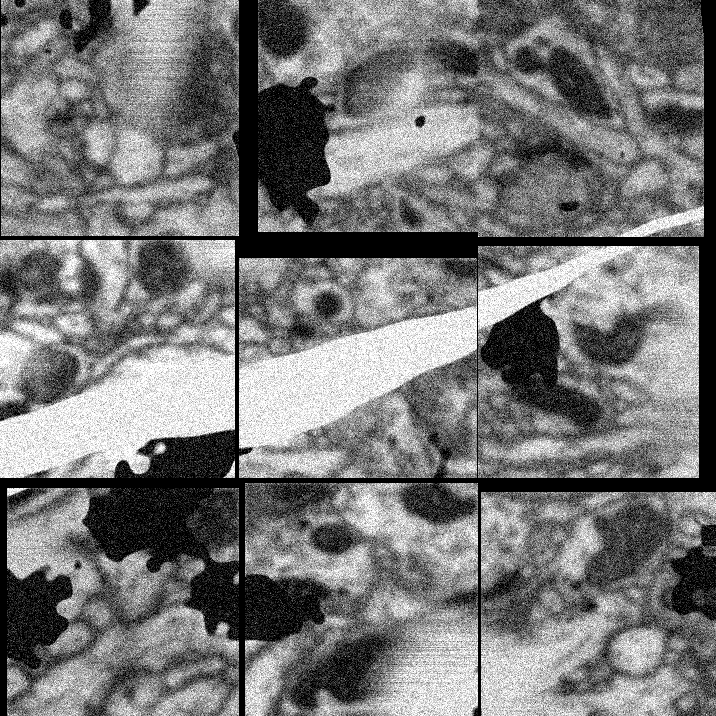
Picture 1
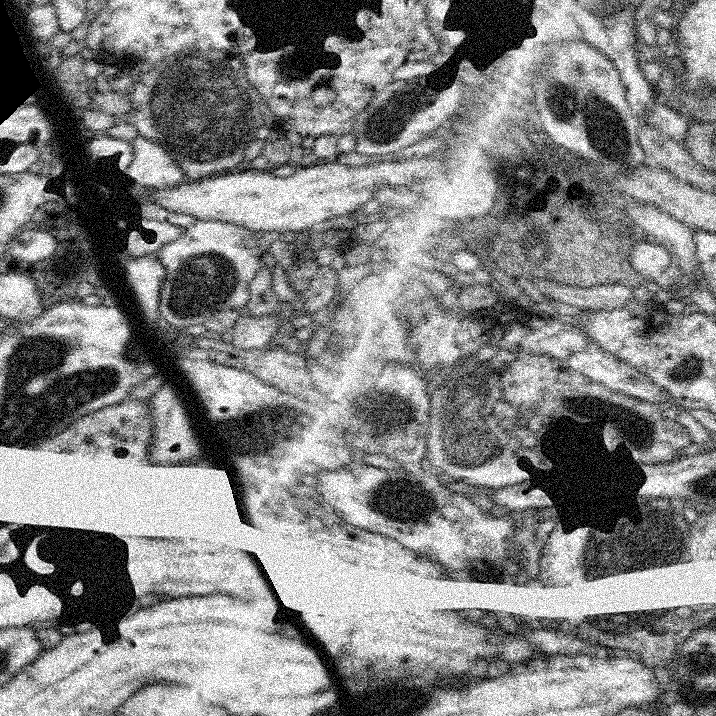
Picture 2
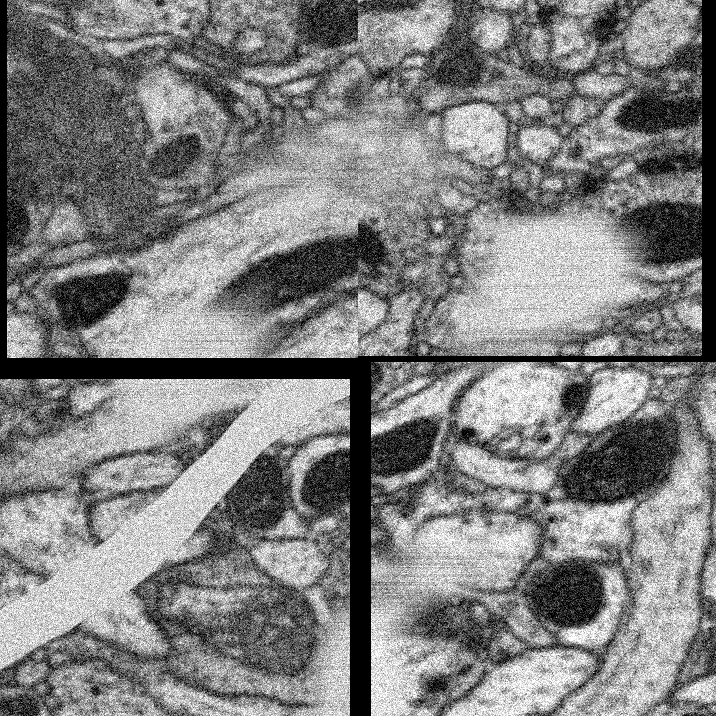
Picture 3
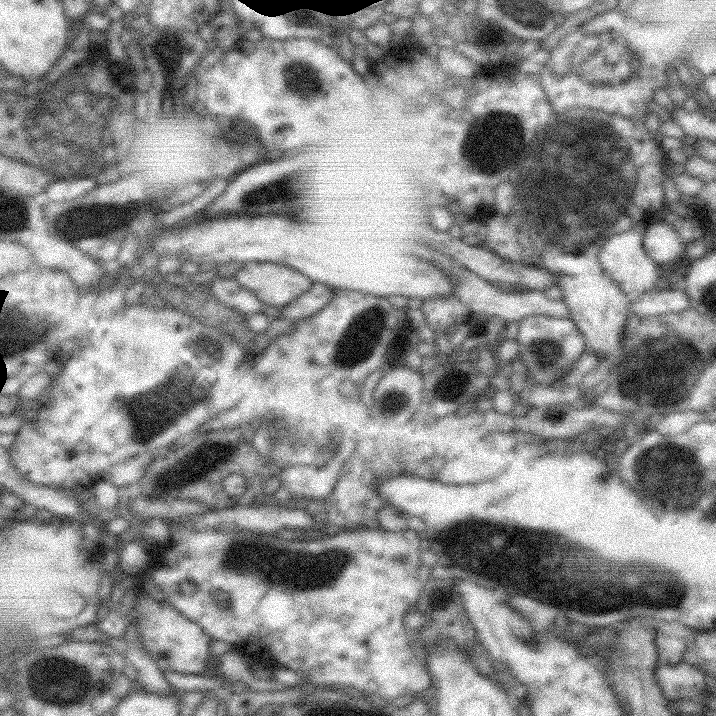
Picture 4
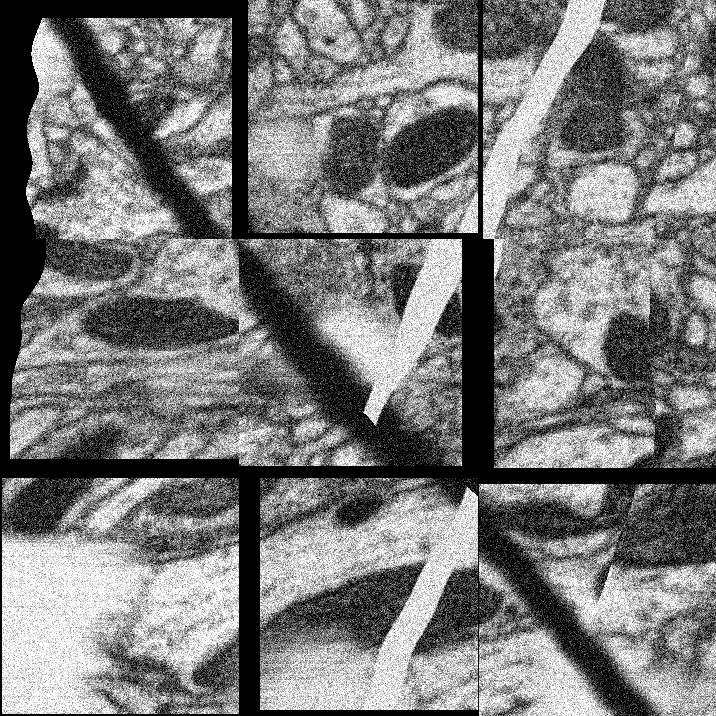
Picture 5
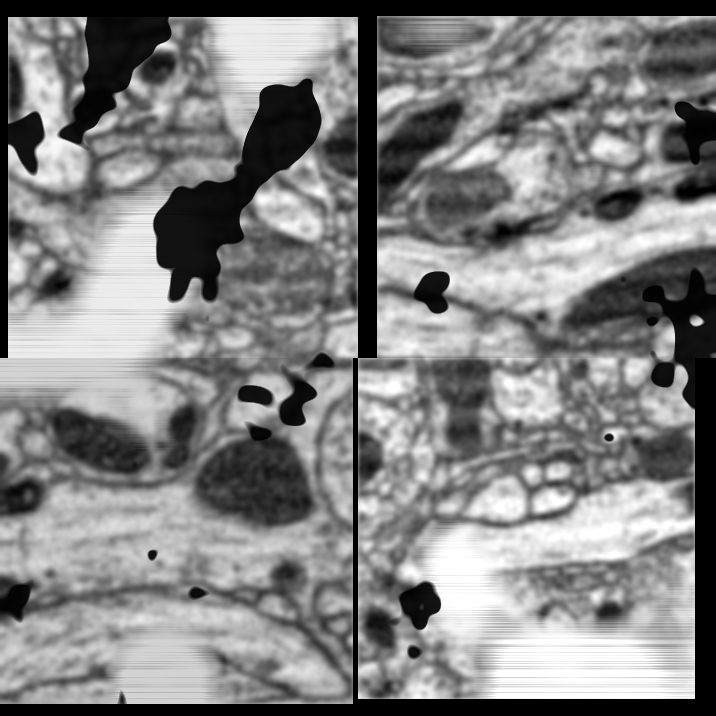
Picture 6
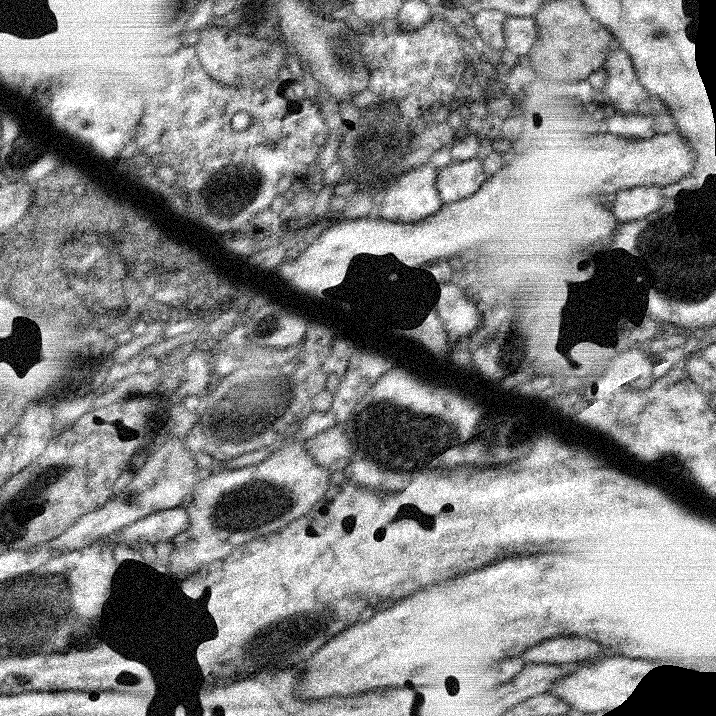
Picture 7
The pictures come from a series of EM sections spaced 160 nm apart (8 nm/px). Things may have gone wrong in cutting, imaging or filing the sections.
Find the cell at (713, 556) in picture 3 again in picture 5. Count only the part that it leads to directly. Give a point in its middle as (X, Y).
(715, 651)

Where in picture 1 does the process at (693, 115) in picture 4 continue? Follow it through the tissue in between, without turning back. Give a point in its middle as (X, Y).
(39, 33)

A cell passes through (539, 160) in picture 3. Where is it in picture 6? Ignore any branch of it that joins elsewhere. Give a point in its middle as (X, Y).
(551, 499)

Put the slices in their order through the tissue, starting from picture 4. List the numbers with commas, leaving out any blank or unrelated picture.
4, 1, 2, 7, 6, 5, 3

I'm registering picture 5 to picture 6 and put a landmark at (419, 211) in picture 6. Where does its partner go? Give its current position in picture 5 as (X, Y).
(97, 528)

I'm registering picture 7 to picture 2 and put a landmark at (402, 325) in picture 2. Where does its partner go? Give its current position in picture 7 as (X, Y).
(230, 342)

